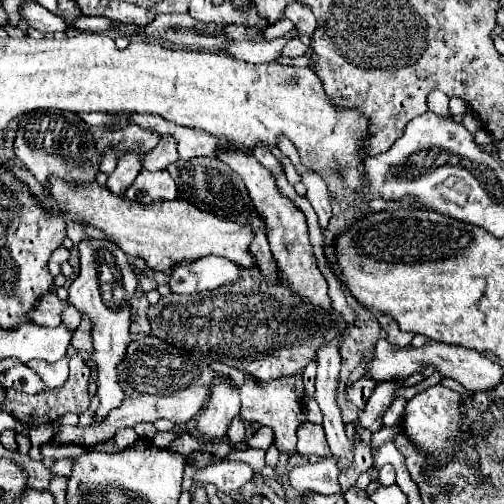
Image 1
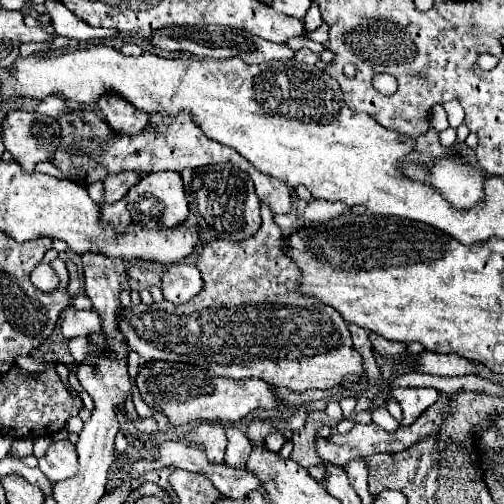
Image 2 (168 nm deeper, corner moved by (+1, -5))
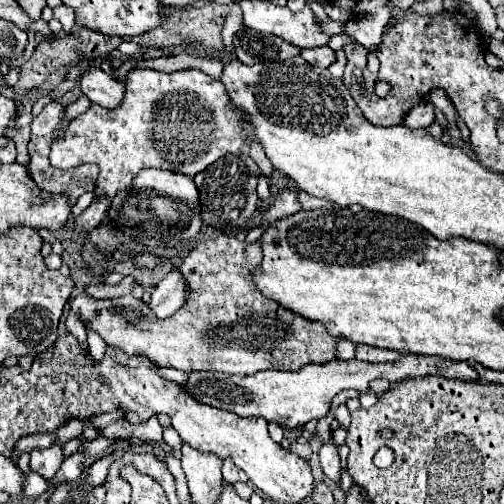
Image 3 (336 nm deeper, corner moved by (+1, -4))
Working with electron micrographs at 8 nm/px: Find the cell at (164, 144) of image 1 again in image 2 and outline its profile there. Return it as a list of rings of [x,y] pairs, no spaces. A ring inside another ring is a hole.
[[[124,171],[124,175],[108,175],[104,179],[104,197],[102,197],[102,201],[98,205],[102,207],[102,205],[110,205],[110,203],[116,203],[116,201],[124,199],[128,189],[136,181],[140,181],[140,179],[136,179],[136,175],[130,175],[130,171],[128,173]]]

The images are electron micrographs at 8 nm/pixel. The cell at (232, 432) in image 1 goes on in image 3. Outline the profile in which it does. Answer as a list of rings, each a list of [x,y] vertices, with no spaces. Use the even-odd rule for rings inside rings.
[[[224,460],[222,466],[222,476],[228,484],[236,484],[236,482],[248,482],[248,476],[244,474],[244,470],[236,468],[236,464],[232,460]]]

